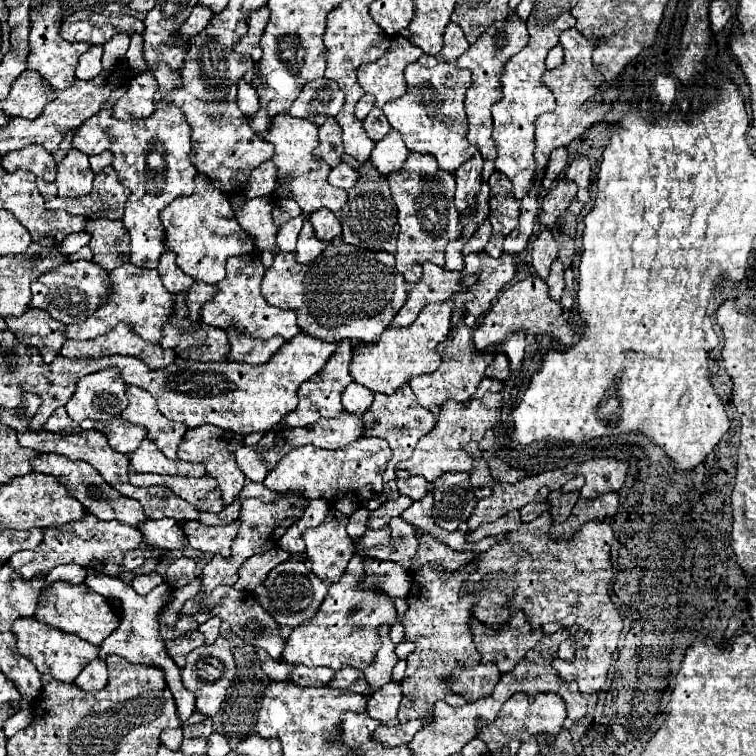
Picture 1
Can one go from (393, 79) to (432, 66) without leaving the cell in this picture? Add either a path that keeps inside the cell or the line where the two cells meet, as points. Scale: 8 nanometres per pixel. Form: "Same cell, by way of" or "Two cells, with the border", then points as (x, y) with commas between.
Two cells, with the border (382, 108), (384, 108), (386, 103), (394, 102), (406, 93), (407, 85), (404, 69), (410, 63), (418, 61), (425, 54)

